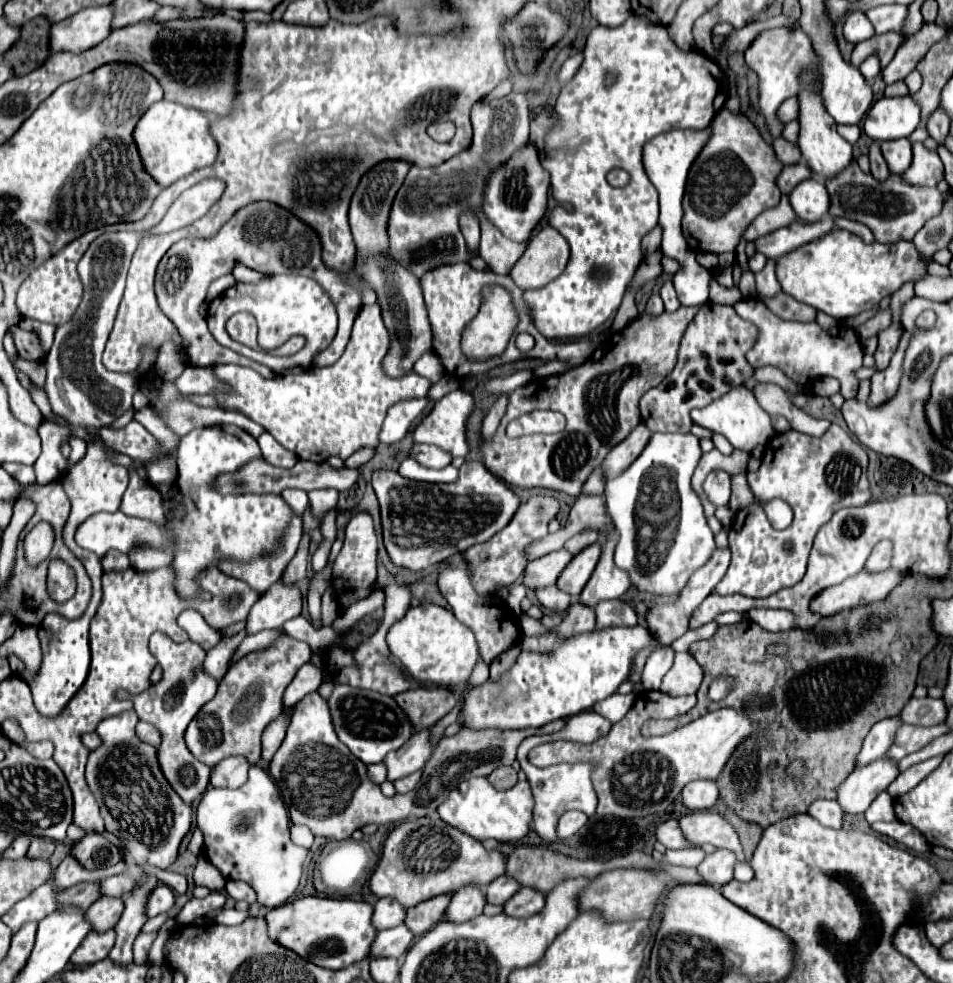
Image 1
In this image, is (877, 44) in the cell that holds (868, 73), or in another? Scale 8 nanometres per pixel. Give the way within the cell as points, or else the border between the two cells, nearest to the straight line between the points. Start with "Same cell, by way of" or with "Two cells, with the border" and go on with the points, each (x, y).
Two cells, with the border (859, 68), (863, 64), (863, 61), (869, 55), (872, 54), (877, 54), (879, 56), (882, 68)

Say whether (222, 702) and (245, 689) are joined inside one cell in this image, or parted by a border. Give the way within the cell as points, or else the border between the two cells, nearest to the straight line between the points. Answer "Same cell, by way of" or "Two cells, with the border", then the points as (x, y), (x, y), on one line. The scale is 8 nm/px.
Same cell, by way of (235, 699)

